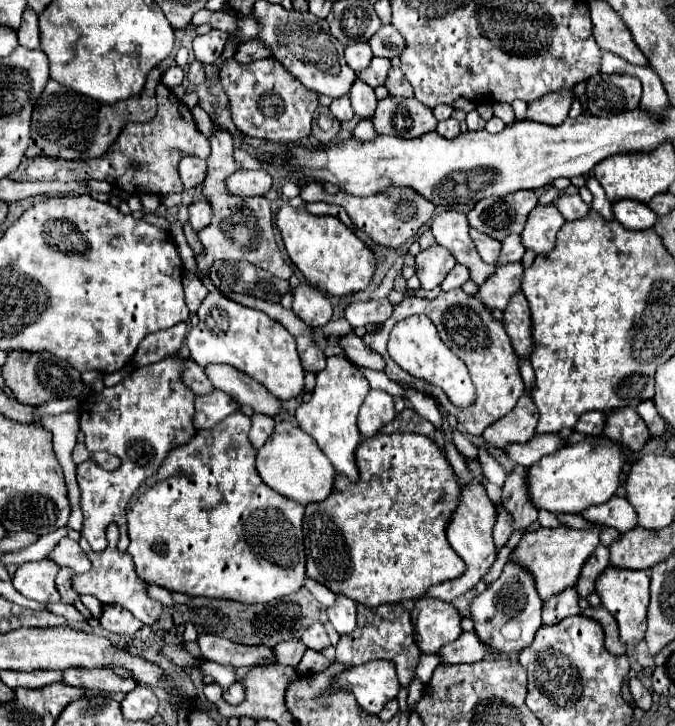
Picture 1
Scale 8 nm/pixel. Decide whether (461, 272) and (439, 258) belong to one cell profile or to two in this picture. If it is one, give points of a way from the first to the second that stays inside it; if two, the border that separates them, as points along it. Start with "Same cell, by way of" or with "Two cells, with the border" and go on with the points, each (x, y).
Two cells, with the border (440, 287), (441, 283), (445, 280), (445, 277), (449, 275), (449, 273), (453, 270), (453, 267), (455, 267), (455, 265), (457, 264)

